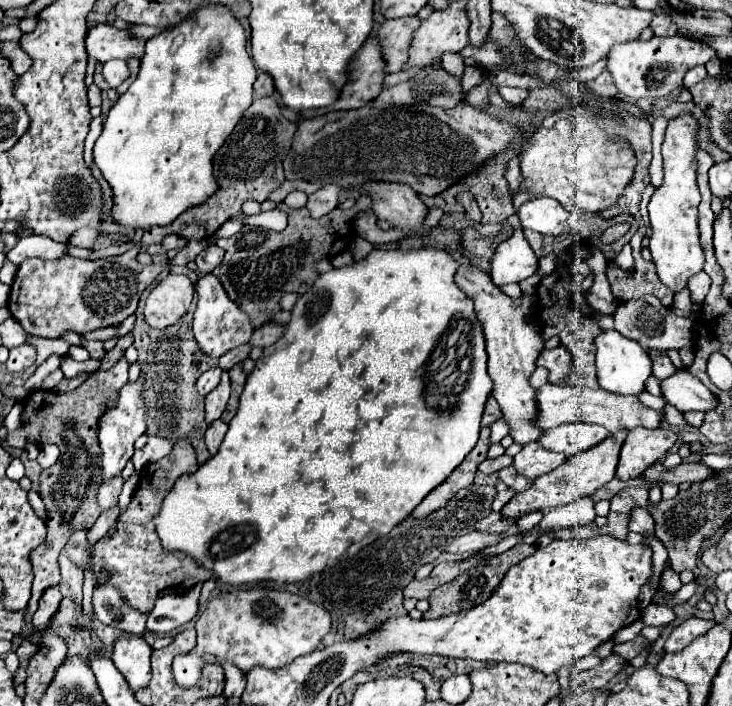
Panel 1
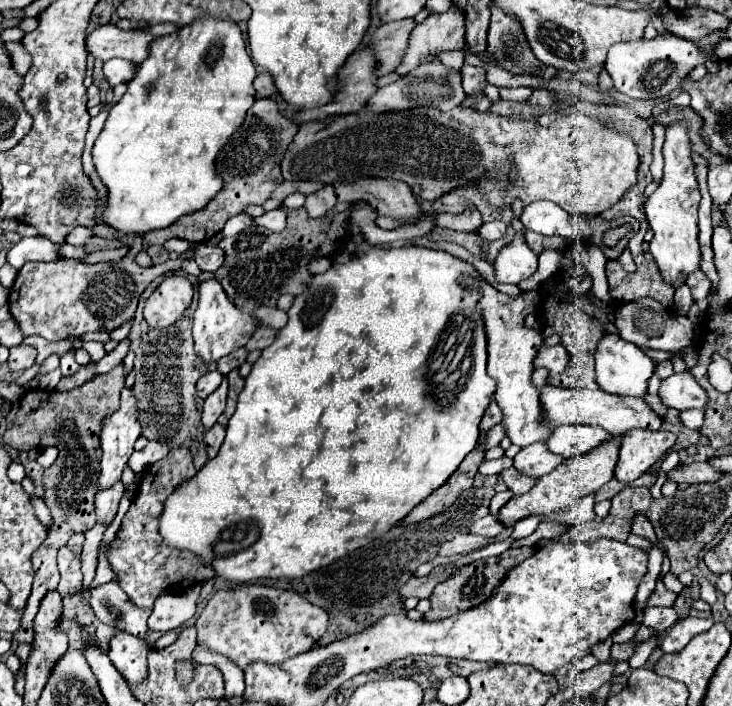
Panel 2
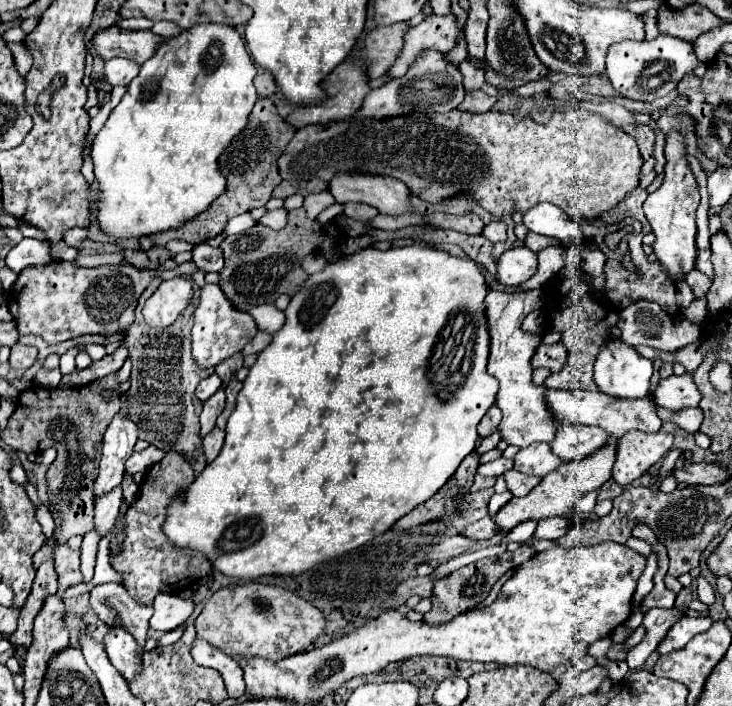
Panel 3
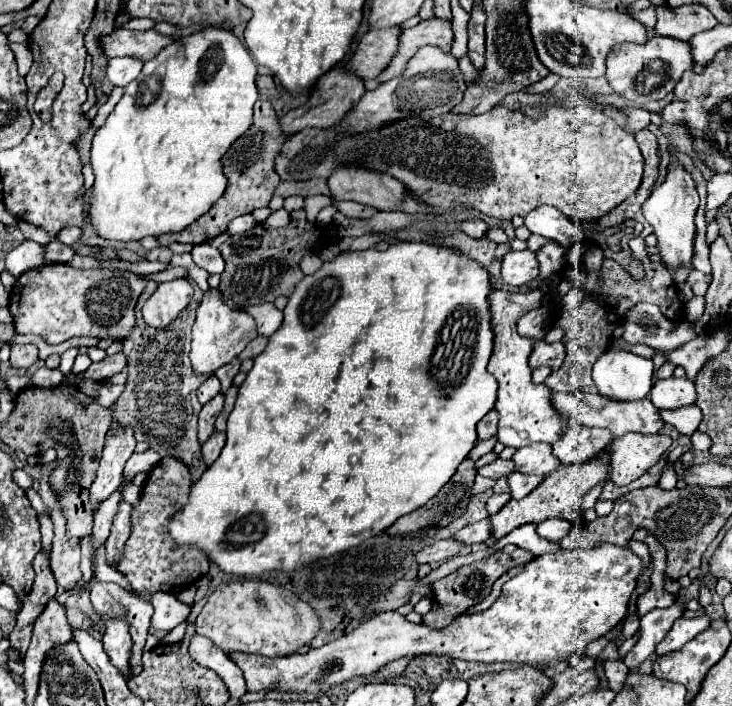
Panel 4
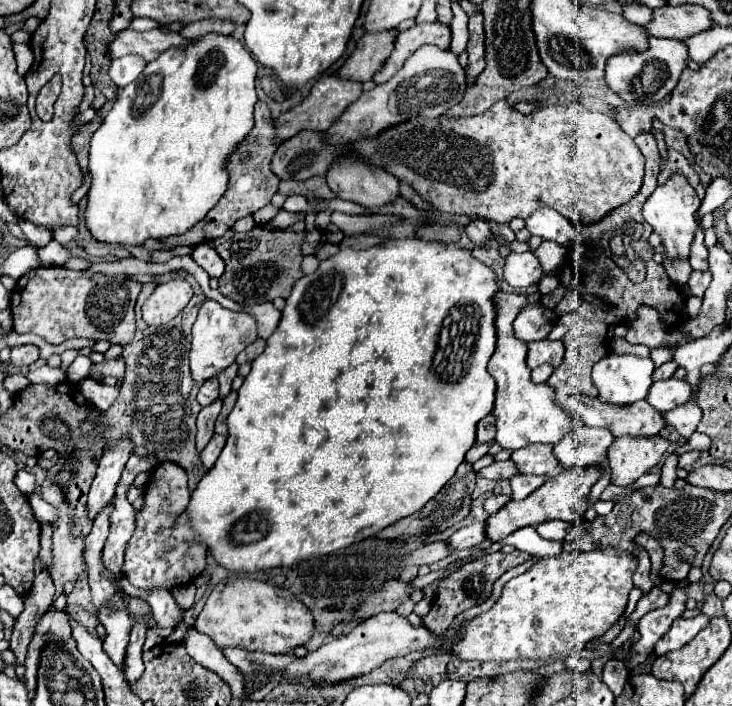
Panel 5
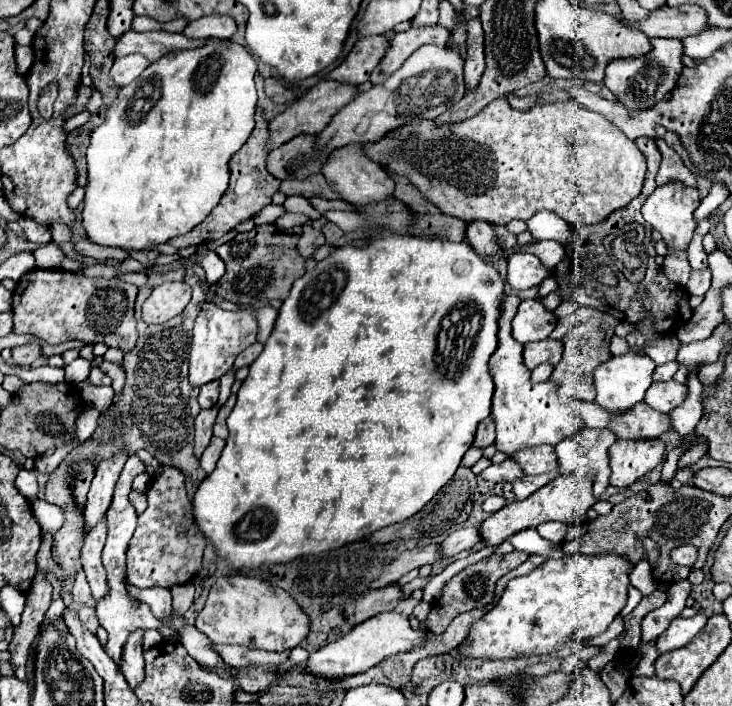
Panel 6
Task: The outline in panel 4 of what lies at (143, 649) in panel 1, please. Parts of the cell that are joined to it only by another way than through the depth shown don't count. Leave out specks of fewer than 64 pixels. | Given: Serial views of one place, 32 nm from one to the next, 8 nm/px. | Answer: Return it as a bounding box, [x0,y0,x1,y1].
[102,618,130,676]

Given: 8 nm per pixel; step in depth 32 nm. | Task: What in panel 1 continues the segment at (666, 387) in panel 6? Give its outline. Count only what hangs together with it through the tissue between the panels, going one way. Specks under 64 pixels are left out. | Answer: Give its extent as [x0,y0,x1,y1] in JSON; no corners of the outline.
[660,370,712,412]

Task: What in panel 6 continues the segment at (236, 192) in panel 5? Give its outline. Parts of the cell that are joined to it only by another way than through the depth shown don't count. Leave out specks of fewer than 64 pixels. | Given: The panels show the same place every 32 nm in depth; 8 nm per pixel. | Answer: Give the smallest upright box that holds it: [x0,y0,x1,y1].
[170,110,280,248]

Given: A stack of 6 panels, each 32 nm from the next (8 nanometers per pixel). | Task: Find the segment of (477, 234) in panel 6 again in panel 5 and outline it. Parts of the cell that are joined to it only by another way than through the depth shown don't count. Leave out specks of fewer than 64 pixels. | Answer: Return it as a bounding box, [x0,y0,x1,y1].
[464,220,492,246]

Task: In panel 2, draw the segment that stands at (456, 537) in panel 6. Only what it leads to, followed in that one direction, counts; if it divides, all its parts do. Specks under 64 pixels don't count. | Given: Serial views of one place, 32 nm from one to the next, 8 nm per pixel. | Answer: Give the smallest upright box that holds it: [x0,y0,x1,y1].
[468,514,512,540]

